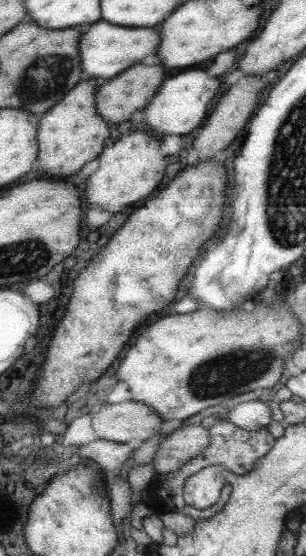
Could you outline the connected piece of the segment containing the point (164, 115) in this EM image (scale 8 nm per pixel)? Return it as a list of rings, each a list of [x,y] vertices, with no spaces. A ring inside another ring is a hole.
[[[202,68],[180,72],[162,83],[150,104],[144,108],[144,122],[155,134],[188,134],[207,120],[211,107],[222,93],[221,86],[222,82],[218,77],[210,76]]]

